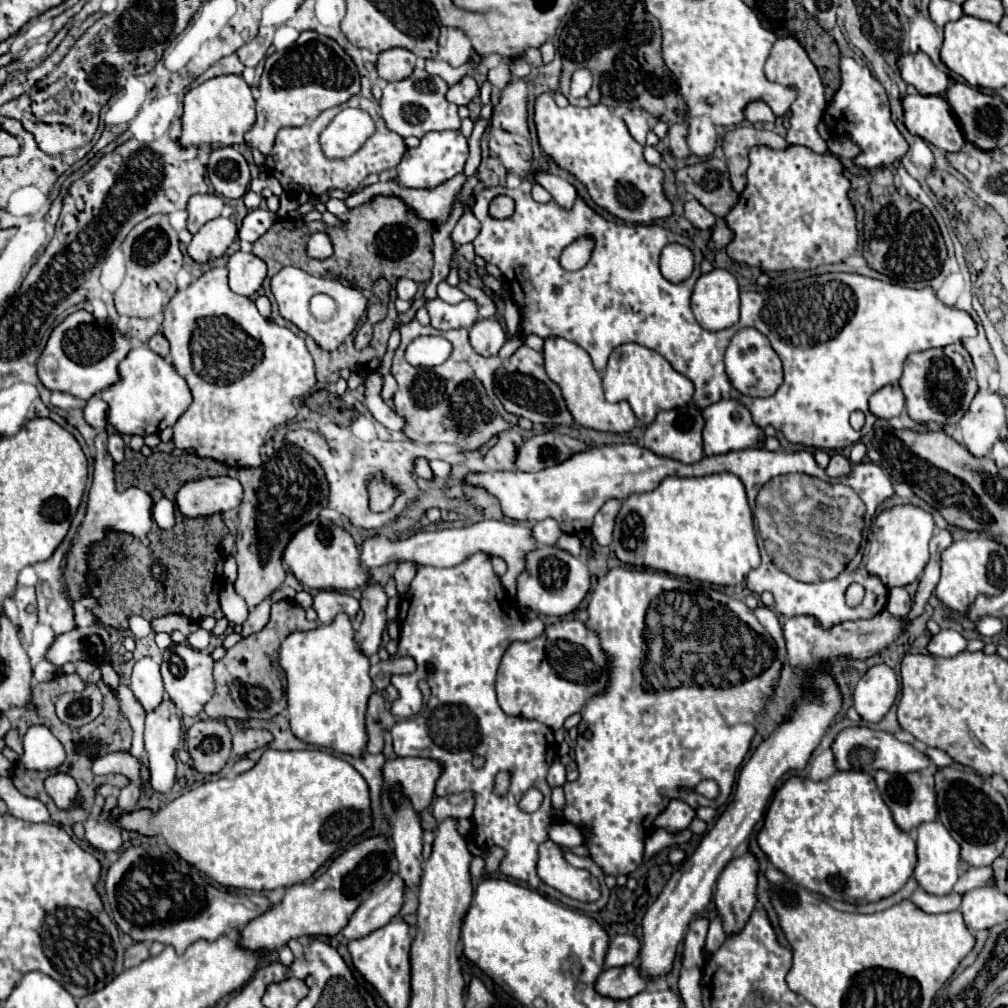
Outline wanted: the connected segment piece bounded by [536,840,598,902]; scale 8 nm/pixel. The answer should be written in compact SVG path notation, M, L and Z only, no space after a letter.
M552 840L540 844L536 872L544 884L556 888L568 898L580 902L596 902L598 900L598 882L592 878L588 870L580 870L570 866L562 858L562 850Z

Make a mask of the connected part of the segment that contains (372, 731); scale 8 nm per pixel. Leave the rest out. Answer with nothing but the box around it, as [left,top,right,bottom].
[366,692,398,754]

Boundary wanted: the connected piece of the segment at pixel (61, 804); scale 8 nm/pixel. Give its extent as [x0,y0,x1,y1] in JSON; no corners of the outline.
[46,774,78,810]

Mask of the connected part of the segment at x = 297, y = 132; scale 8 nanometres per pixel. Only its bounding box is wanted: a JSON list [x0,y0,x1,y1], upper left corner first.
[264,96,406,194]

